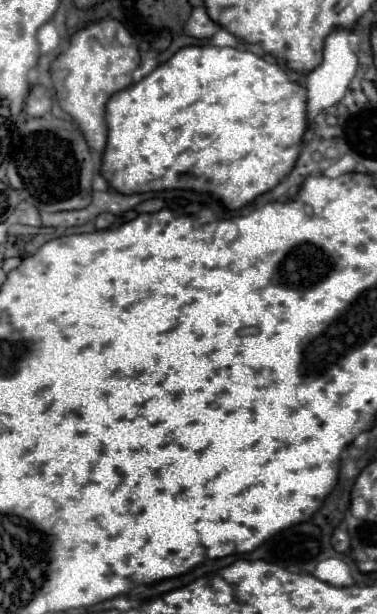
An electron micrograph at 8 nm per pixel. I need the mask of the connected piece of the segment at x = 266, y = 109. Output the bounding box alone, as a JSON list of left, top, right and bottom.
[103,46,309,210]

